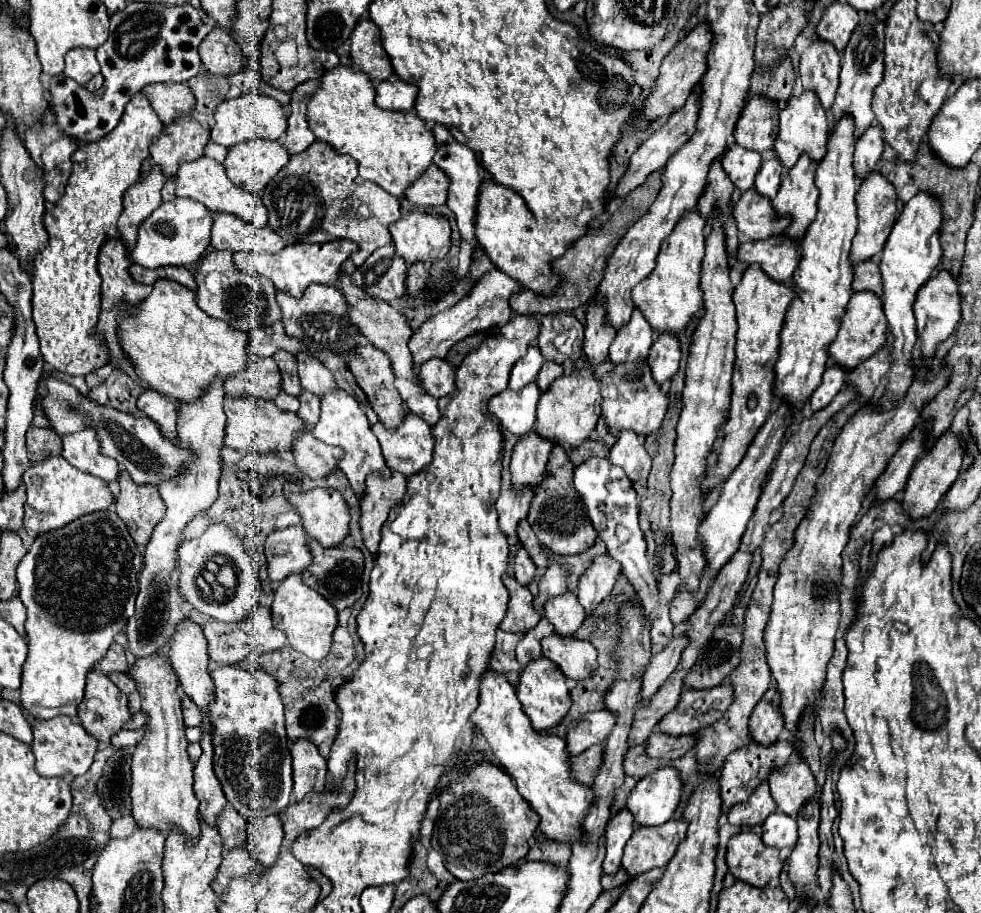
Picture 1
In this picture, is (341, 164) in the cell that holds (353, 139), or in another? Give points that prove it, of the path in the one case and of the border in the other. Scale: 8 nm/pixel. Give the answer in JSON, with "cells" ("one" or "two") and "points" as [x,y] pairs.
{"cells":"two","points":[[316,140],[324,141],[326,144],[331,145],[334,152],[339,153],[339,155],[350,155],[357,161],[357,184],[373,182],[400,200]]}

